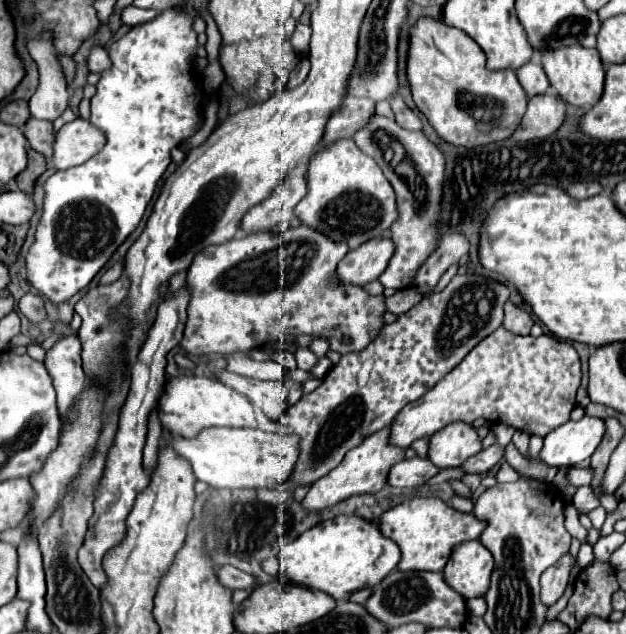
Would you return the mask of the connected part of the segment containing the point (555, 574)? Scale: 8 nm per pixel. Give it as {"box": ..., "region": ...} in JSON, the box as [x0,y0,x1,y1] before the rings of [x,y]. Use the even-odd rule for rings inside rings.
{"box":[541,552,575,606],"region":[[[567,552],[567,556],[563,556],[563,560],[559,560],[559,564],[553,564],[551,568],[547,568],[543,572],[543,576],[541,576],[541,600],[547,606],[555,604],[557,598],[565,592],[573,564],[575,564],[575,558]]]}

